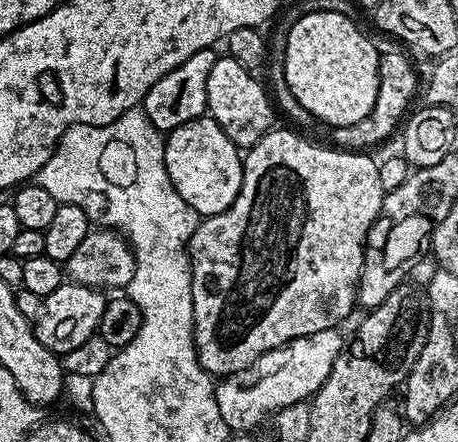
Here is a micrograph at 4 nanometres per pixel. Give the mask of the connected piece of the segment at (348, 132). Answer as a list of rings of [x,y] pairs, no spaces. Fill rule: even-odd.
[[[385,51],[381,55],[378,98],[374,98],[374,110],[370,110],[370,114],[366,114],[366,118],[362,118],[362,122],[354,122],[354,126],[325,127],[323,129],[324,137],[322,137],[325,145],[341,150],[372,150],[368,148],[382,143],[383,140],[390,139],[392,131],[395,128],[397,131],[403,125],[413,107],[412,99],[418,96],[418,89],[422,84],[422,80],[416,77],[416,68],[412,65],[411,58],[407,56],[409,53],[404,52]],[[416,87],[418,87],[417,92]]]

